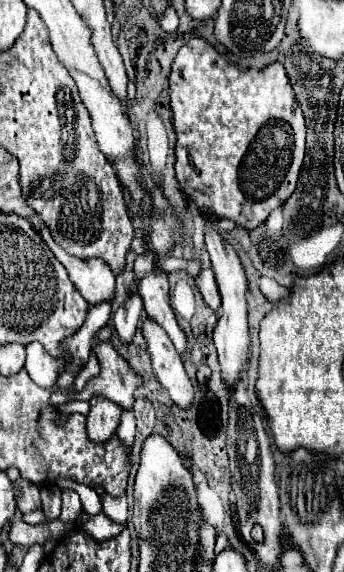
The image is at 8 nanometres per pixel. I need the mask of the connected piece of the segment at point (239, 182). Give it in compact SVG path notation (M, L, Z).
M193 38L179 50L171 66L167 92L173 112L173 130L177 134L175 172L187 200L199 208L203 218L225 218L245 230L261 226L267 216L293 194L305 156L303 112L281 64L271 64L263 70L239 70L223 60L205 40Z

